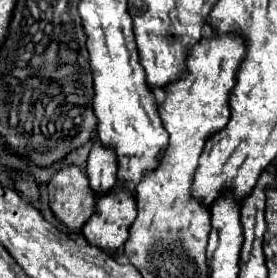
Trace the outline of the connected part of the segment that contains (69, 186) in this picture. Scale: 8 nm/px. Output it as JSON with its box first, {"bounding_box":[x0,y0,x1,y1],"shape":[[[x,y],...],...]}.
{"bounding_box":[47,165,95,233],"shape":[[[75,165],[55,173],[47,185],[47,197],[49,209],[69,233],[79,233],[87,219],[95,213],[95,193],[87,185],[81,169]]]}

